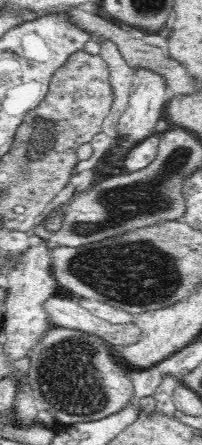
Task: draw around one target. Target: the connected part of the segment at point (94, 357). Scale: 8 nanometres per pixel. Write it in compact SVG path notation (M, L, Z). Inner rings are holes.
M53 326L32 346L27 357L29 357L30 367L26 382L31 387L36 406L48 410L48 413L51 413L60 423L71 426L98 421L124 409L134 396L135 390L130 376L132 371L116 359L109 344L85 331Z

